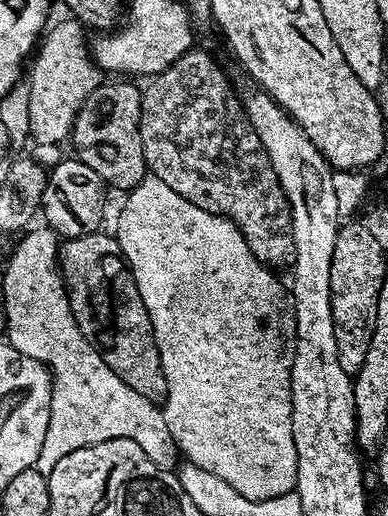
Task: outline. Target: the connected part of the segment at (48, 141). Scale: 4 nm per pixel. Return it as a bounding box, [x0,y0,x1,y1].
[27,18,107,146]

